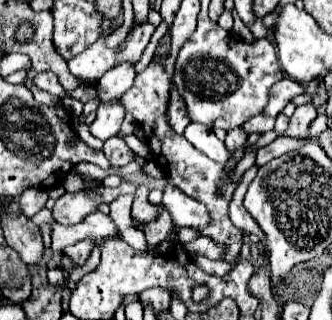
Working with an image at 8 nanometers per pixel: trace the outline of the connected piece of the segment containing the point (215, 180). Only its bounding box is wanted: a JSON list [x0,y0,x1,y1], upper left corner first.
[121,63,243,261]

